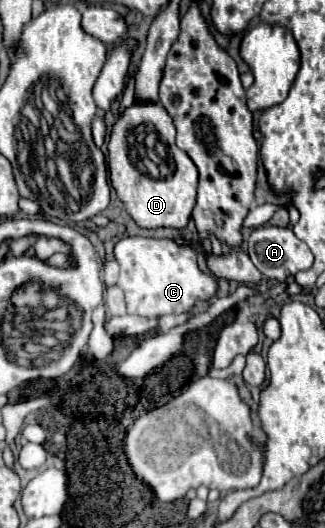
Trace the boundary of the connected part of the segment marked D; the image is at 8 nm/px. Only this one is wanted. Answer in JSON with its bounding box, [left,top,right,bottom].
[109,103,197,229]

